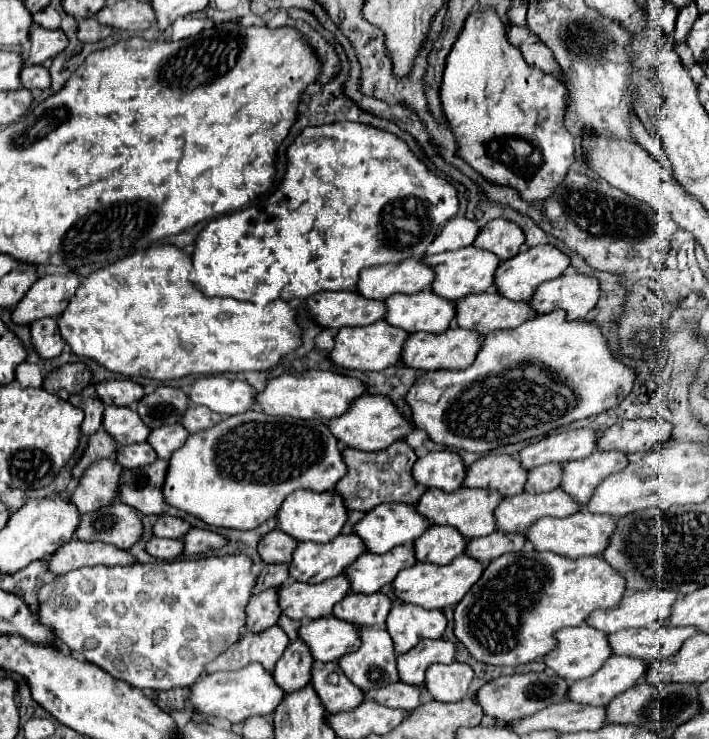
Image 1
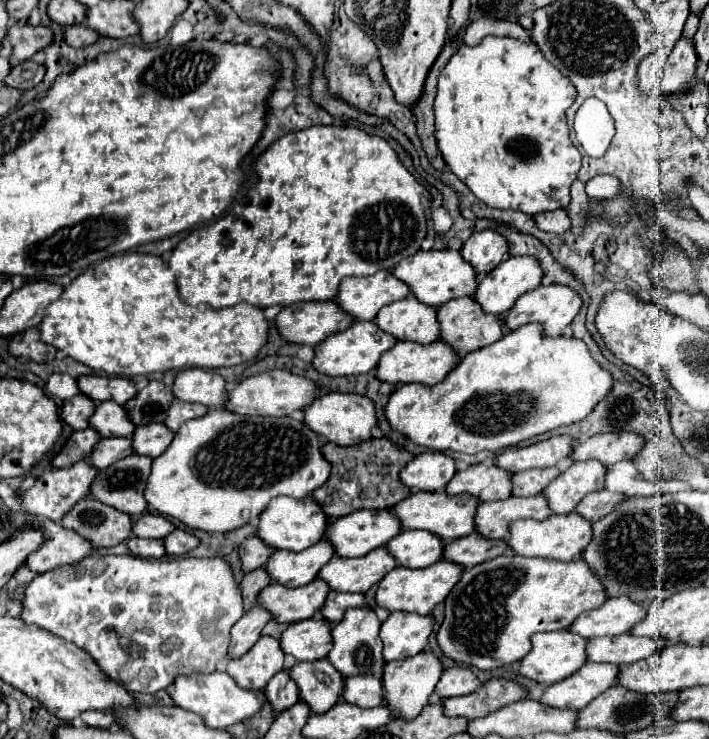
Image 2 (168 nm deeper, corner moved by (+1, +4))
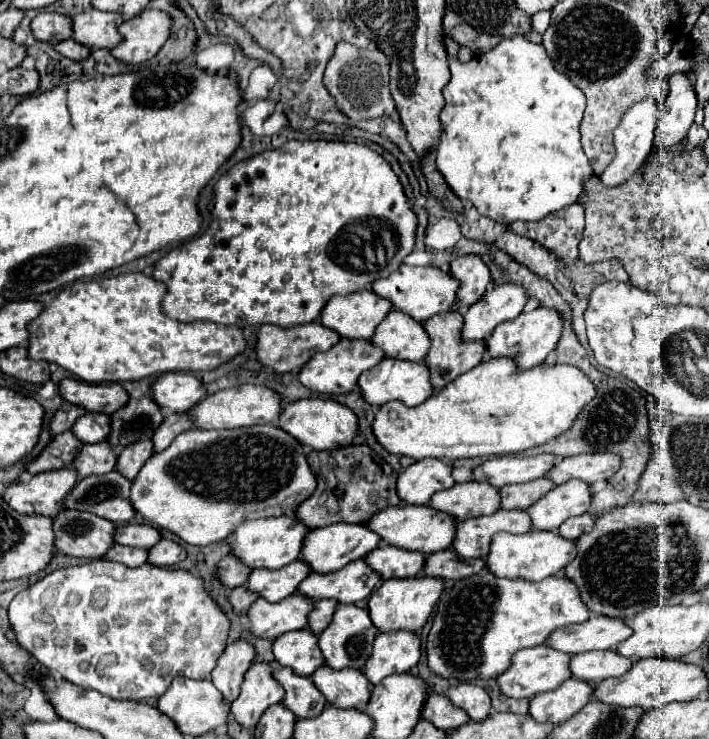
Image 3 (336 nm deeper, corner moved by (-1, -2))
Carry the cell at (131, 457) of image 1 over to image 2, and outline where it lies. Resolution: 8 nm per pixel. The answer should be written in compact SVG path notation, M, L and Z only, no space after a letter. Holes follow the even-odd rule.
M104 438L96 444L96 450L90 454L90 464L98 470L108 468L112 462L118 462L120 458L132 456L132 440L130 438Z

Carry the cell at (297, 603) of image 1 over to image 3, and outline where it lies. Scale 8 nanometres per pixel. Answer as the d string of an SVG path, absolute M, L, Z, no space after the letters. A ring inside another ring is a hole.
M302 594L288 596L286 600L276 604L258 598L248 610L248 620L250 620L248 630L256 638L274 640L284 632L306 628L306 616L310 608L312 608L310 598Z

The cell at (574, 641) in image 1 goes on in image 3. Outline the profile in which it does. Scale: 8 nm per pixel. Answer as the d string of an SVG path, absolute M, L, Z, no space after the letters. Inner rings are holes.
M548 646L524 648L512 656L510 668L496 678L496 684L500 692L508 698L528 698L530 700L534 694L554 690L558 688L558 684L562 684L562 680L568 680L570 676L568 662L570 662L570 656L566 656L564 652L556 652Z

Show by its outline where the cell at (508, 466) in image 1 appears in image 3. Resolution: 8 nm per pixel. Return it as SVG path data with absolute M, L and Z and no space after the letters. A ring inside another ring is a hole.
M486 482L454 484L450 490L436 492L430 500L434 510L454 516L458 522L478 516L490 516L500 510L498 490Z

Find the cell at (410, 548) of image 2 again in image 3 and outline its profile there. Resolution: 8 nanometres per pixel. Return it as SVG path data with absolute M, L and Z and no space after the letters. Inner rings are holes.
M380 546L378 550L370 552L364 560L382 576L382 580L390 580L416 578L418 572L422 572L426 558L420 552L406 552L394 546Z

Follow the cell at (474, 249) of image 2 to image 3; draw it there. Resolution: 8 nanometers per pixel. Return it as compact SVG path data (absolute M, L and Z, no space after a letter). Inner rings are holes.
M474 254L454 258L450 262L450 272L460 282L458 296L456 296L456 308L476 304L476 300L484 296L490 284L490 270L482 262L482 258Z

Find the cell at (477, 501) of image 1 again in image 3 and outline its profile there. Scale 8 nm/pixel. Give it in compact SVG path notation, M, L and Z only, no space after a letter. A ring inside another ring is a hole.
M390 506L382 512L376 512L366 526L376 532L382 542L402 548L402 550L416 550L422 554L434 554L440 550L446 550L452 546L454 534L456 534L456 520L444 512L438 512L430 506Z

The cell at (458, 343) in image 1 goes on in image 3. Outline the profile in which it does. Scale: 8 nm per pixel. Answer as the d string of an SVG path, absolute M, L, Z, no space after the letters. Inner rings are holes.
M384 358L378 366L364 372L358 378L358 388L362 392L362 398L372 406L382 406L392 400L400 400L406 406L418 406L424 400L428 400L428 396L434 394L430 386L430 378L428 378L428 368L424 364L404 362L404 360L394 360L394 358Z

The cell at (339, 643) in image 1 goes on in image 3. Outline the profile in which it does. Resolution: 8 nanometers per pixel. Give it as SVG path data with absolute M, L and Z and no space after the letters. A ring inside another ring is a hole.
M296 630L274 640L274 658L280 666L292 668L298 676L310 676L324 664L318 636L310 630Z

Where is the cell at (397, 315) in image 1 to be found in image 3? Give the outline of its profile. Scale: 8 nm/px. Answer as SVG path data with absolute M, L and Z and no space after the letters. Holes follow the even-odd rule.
M390 310L378 324L372 342L382 348L384 356L408 362L424 362L430 348L430 338L422 324L396 310Z

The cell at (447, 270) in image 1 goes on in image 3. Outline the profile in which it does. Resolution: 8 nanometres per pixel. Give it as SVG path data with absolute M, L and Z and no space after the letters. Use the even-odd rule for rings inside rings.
M402 264L396 272L392 272L388 278L380 278L372 284L372 292L380 298L386 298L392 302L394 310L400 310L408 316L412 316L416 322L424 322L430 316L436 316L440 312L446 312L452 308L456 292L458 292L458 280L454 280L448 274L440 272L434 266L426 268L416 268L416 266L406 266Z

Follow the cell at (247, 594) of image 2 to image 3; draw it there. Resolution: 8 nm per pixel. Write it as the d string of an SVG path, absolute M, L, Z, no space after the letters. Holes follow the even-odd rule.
M242 586L242 588L234 588L234 590L230 590L230 594L228 594L228 600L230 600L232 610L234 610L236 614L244 614L256 598L258 598L258 596L256 596L254 592L248 592L244 586Z

